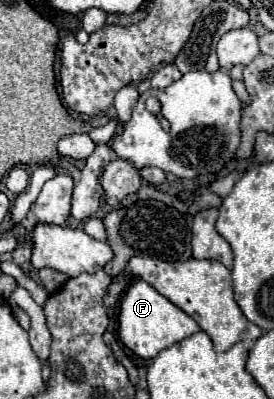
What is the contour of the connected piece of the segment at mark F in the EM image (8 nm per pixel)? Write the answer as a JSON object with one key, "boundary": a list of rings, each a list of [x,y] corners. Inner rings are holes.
{"boundary":[[[142,279],[132,281],[128,291],[124,293],[118,323],[122,343],[142,359],[154,359],[162,349],[200,331],[200,325],[190,315],[186,315],[180,307],[170,303],[164,295],[160,295],[152,285],[148,285]]]}

